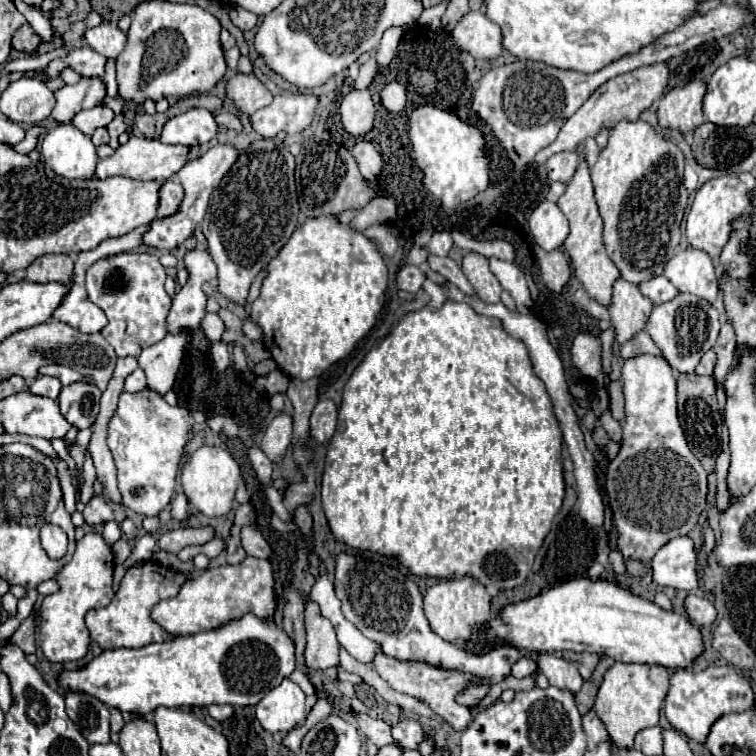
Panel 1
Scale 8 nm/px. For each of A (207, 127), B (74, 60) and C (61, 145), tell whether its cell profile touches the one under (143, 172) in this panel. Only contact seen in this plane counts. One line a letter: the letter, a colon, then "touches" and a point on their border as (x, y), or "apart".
A: touches (175, 144)
B: apart
C: touches (95, 167)

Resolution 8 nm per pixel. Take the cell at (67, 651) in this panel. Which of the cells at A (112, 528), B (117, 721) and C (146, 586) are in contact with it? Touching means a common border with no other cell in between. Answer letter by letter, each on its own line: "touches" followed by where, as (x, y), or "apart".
A: touches (103, 537)
B: apart
C: touches (92, 609)

